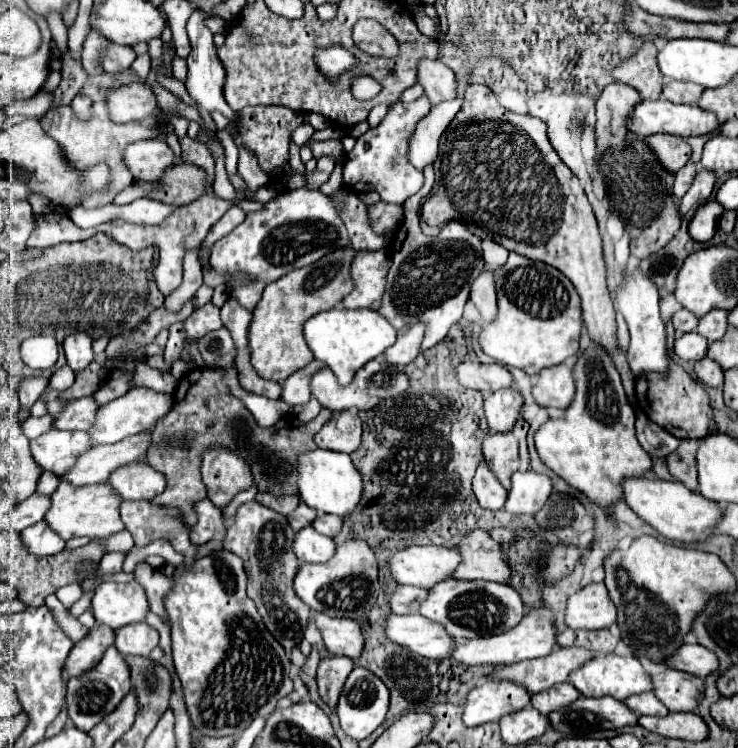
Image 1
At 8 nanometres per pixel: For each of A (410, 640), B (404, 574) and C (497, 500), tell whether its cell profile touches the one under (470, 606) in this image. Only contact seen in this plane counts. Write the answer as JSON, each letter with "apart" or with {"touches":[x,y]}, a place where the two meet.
{"A":{"touches":[440,623]},"B":{"touches":[438,583]},"C":"apart"}

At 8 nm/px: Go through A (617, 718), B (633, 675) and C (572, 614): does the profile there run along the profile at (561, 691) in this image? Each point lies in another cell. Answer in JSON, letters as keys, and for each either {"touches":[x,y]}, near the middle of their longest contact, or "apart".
{"A":{"touches":[565,705]},"B":{"touches":[575,687]},"C":"apart"}

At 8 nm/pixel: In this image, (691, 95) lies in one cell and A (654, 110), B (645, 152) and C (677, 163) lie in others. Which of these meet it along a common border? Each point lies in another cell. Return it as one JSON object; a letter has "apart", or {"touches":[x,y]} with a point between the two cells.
{"A":{"touches":[678,103]},"B":"apart","C":"apart"}

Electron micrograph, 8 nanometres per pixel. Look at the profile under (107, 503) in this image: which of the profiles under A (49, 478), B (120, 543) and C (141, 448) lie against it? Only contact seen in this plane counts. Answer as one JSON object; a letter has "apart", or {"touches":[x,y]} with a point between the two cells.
{"A":{"touches":[57,487]},"B":{"touches":[113,533]},"C":{"touches":[82,485]}}

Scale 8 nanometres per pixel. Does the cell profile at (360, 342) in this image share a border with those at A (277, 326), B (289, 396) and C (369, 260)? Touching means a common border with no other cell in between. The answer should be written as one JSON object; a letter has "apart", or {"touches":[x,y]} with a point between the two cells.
{"A":{"touches":[306,322]},"B":{"touches":[320,361]},"C":{"touches":[358,308]}}

